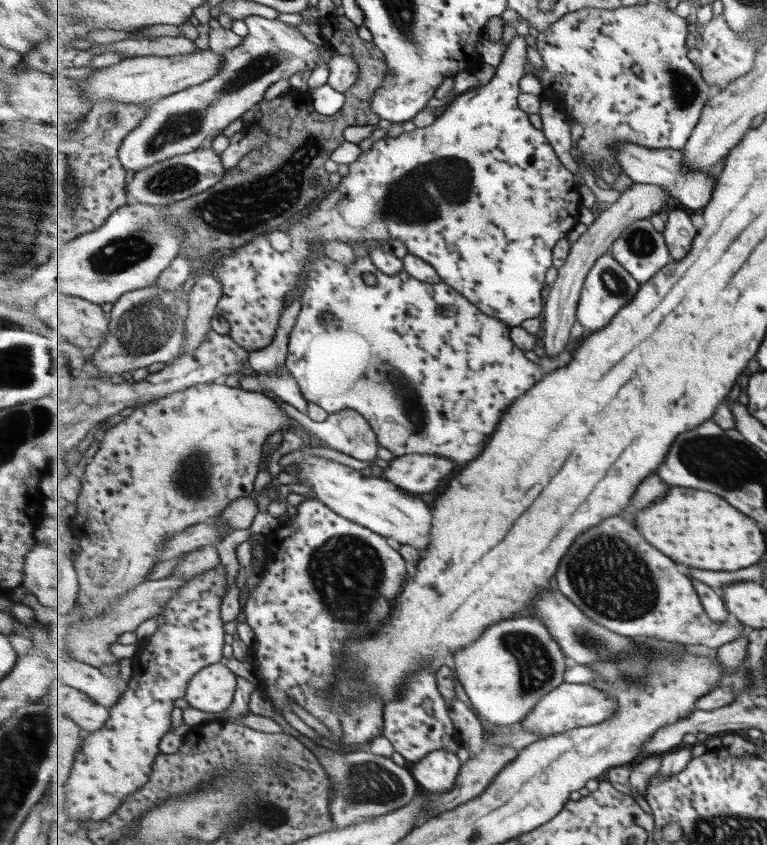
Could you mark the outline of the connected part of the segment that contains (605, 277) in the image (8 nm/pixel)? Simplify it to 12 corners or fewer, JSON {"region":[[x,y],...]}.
{"region":[[609,250],[589,271],[577,321],[607,327],[638,279]]}

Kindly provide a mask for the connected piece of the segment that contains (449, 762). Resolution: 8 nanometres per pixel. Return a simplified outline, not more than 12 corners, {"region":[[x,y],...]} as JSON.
{"region":[[437,749],[410,768],[421,789],[454,788],[462,765]]}

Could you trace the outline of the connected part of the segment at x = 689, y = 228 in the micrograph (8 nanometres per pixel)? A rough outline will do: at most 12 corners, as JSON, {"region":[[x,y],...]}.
{"region":[[681,209],[665,216],[664,234],[674,260],[691,252],[698,233]]}

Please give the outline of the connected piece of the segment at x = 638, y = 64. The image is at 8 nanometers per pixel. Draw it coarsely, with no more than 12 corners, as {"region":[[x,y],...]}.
{"region":[[663,5],[586,8],[538,34],[577,160],[683,150],[714,90]]}

